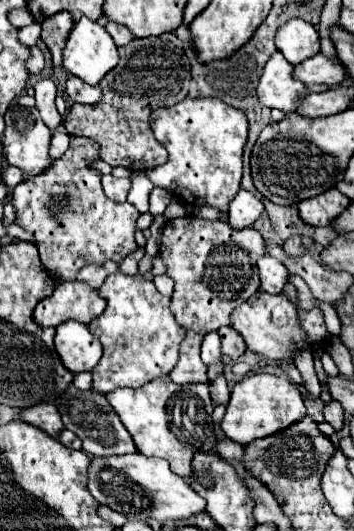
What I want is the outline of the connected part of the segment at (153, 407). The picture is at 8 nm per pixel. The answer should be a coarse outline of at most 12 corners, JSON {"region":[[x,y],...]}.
{"region":[[207,383],[107,395],[137,451],[191,477],[215,449]]}

